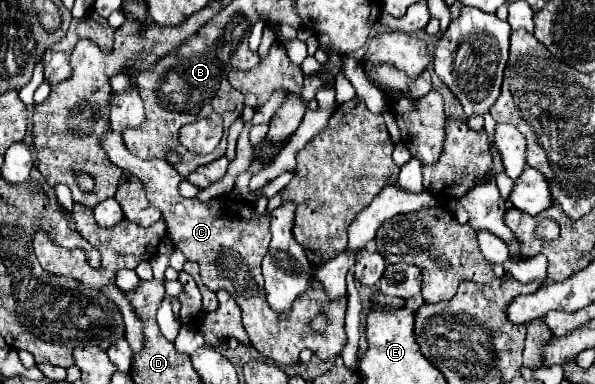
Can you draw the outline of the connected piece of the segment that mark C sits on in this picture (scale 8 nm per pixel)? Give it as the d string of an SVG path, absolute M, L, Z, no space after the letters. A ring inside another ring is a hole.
M108 130L102 138L100 146L104 148L108 160L128 170L130 174L138 176L146 182L148 200L162 212L162 218L170 230L172 244L184 252L186 260L194 260L200 264L200 278L206 288L210 290L230 290L232 296L238 300L238 306L242 310L244 328L248 332L248 338L252 346L266 358L278 362L278 364L296 364L298 354L304 348L310 348L314 354L318 354L320 360L330 360L338 356L346 342L346 330L344 330L344 314L346 314L346 298L338 298L338 302L332 302L328 294L324 292L322 284L320 288L308 288L292 308L292 314L276 314L268 310L268 304L264 302L264 278L262 278L262 258L268 252L270 244L270 216L256 216L252 220L240 218L240 210L248 208L238 200L230 198L214 198L208 204L202 204L198 200L182 198L178 192L180 174L162 158L150 158L142 160L128 152L124 146L122 134L116 130ZM318 314L324 314L328 322L334 328L326 328L324 332L318 332L310 326L312 318Z

